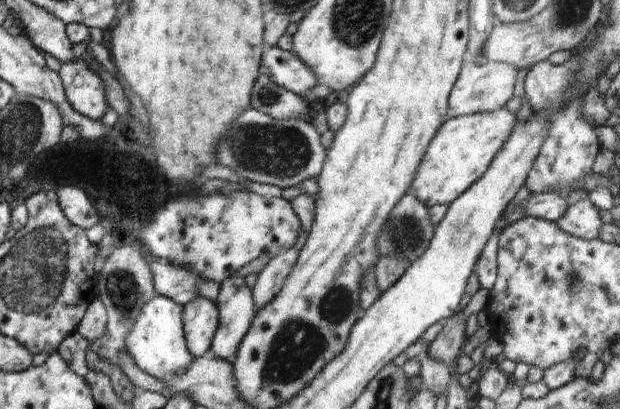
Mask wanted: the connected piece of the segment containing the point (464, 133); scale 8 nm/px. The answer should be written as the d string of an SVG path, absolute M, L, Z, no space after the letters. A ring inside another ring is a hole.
M506 107L448 119L429 141L416 169L410 187L416 197L428 208L437 203L450 205L483 175L504 140L508 139L515 123L516 114L510 113Z

